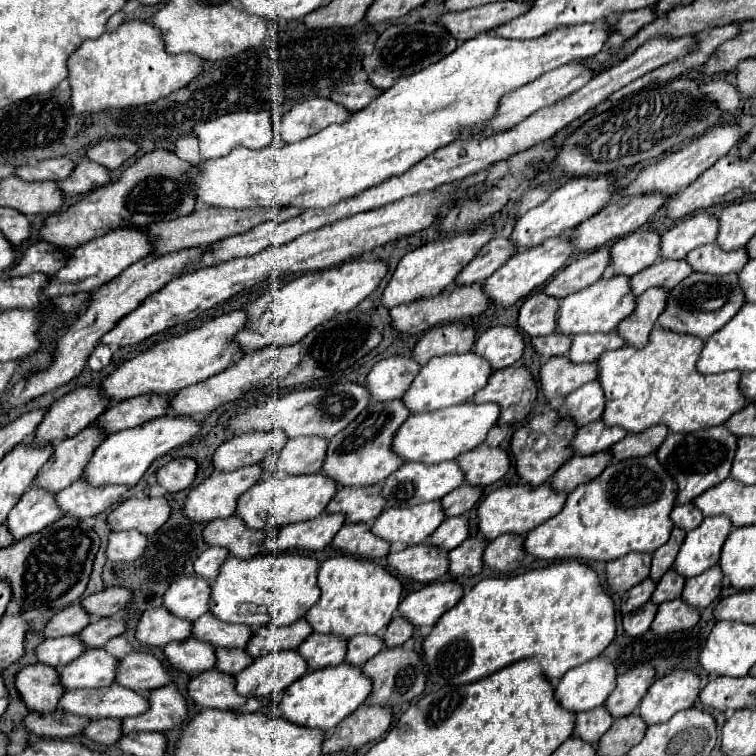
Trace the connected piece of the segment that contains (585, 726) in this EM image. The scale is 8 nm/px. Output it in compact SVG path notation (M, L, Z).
M596 707L588 713L576 713L572 737L578 737L586 743L596 743L598 737L602 737L610 725L612 717L604 707Z

